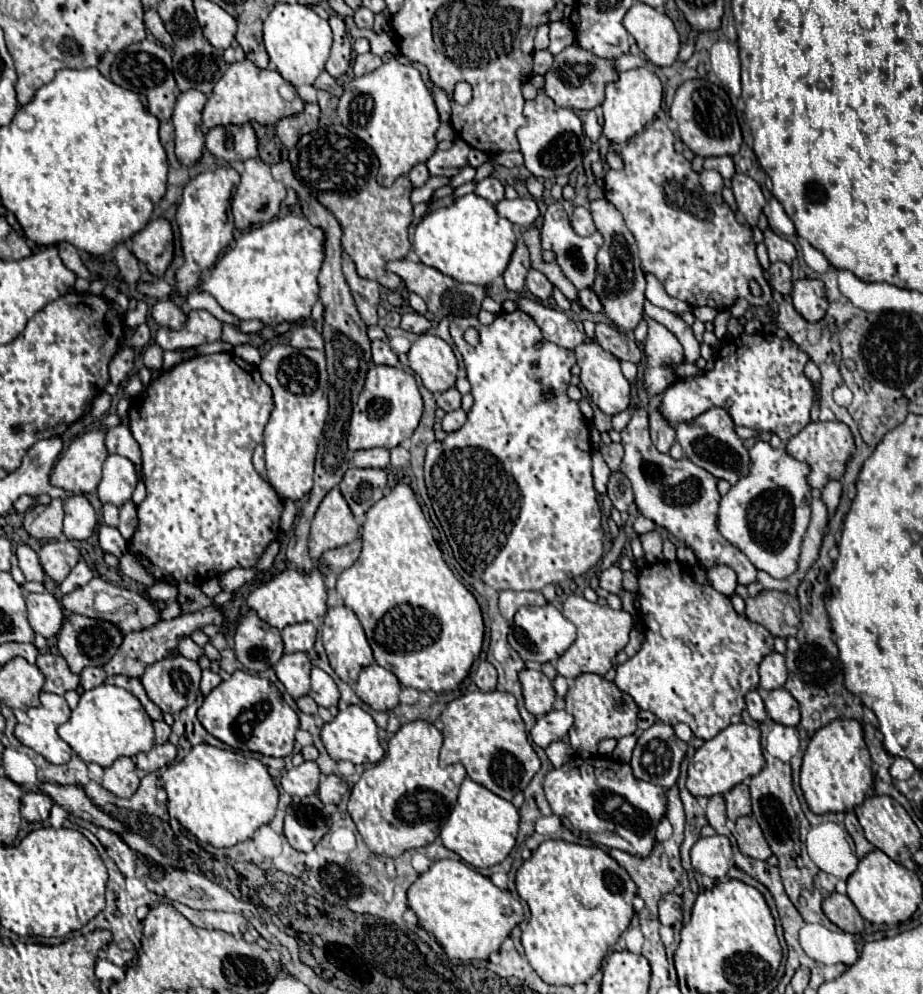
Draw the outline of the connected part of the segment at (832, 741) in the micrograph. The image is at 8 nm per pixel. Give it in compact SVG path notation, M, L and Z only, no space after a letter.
M839 718L819 728L809 740L801 766L801 790L815 814L847 812L861 804L873 784L871 754L863 740L863 728L855 720Z

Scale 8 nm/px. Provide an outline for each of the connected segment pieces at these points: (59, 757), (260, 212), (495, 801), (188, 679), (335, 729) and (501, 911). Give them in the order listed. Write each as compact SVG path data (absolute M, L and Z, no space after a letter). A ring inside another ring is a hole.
M41 692L41 706L27 710L29 722L17 724L15 738L39 752L51 764L65 764L71 758L71 746L63 742L57 728L65 724L71 716L67 700L59 694Z
M247 160L241 182L233 194L231 208L239 230L273 220L279 214L279 204L285 198L285 186L271 176L267 164Z
M465 778L459 790L457 804L443 824L439 838L445 848L459 854L467 864L475 868L489 868L493 864L499 864L505 860L505 856L515 846L515 836L519 830L519 812L501 796L493 794L491 790L483 788L481 784L475 784L471 778Z
M183 656L163 658L149 666L141 676L149 698L165 712L179 714L185 706L197 702L201 690L199 664Z
M347 706L347 708L339 710L339 714L321 728L321 740L325 744L327 754L333 760L349 760L353 764L375 764L385 754L379 744L379 738L377 738L377 724L359 706Z
M437 860L421 874L407 890L407 904L417 914L419 926L437 938L441 948L451 960L487 960L491 952L499 950L499 944L511 934L511 930L523 920L523 906L511 896L509 890L497 888L487 876L459 860Z

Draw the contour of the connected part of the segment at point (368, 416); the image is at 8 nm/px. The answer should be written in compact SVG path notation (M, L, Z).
M373 364L367 372L363 392L359 394L351 414L347 444L351 450L365 450L375 446L391 450L415 432L421 412L423 412L423 400L415 378L403 368Z

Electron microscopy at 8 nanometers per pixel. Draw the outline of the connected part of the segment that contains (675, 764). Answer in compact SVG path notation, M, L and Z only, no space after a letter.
M655 722L639 734L631 768L639 780L671 788L677 782L679 766L685 754L687 744L677 738L673 726Z

